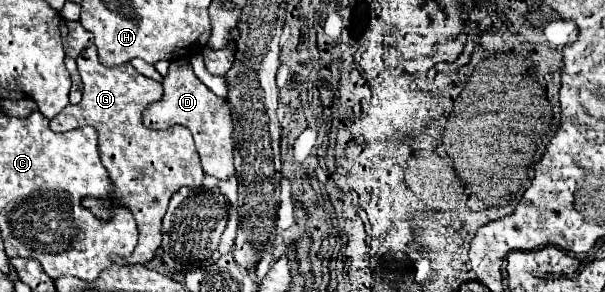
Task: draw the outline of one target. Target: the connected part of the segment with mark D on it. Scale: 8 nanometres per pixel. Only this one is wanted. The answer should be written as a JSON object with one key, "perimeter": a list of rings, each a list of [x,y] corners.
{"perimeter":[[[173,60],[169,64],[169,72],[163,78],[163,100],[157,104],[147,106],[143,112],[143,124],[147,128],[169,128],[169,126],[185,126],[191,130],[195,138],[195,146],[201,158],[203,172],[209,176],[215,176],[219,180],[229,180],[235,174],[233,166],[233,118],[231,118],[231,106],[227,106],[227,100],[217,98],[195,78],[189,64],[183,60]]]}

